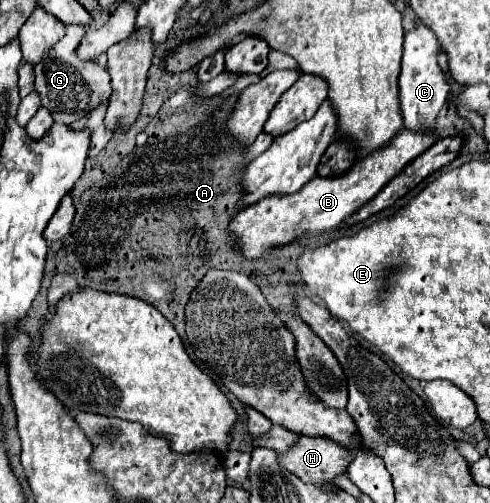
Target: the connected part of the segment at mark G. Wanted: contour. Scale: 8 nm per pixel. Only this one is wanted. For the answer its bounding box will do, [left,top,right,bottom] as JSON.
[35,25,111,125]

